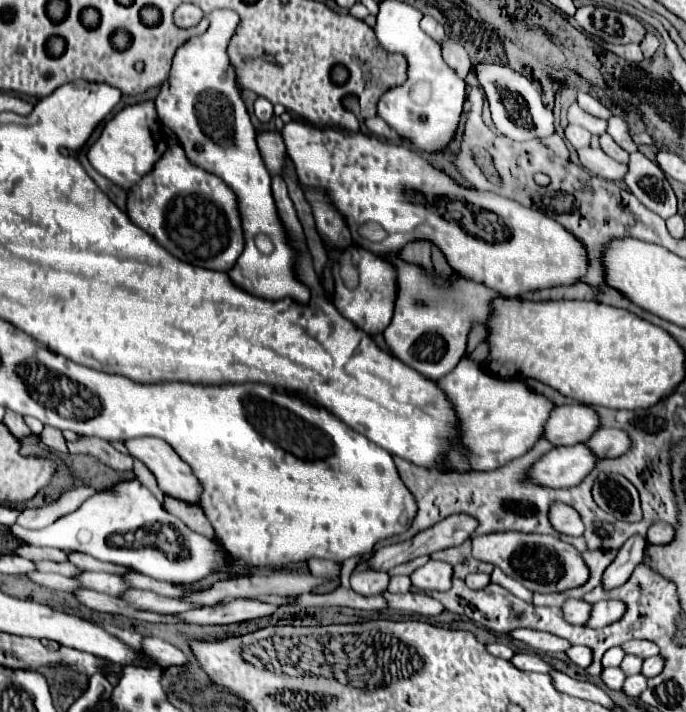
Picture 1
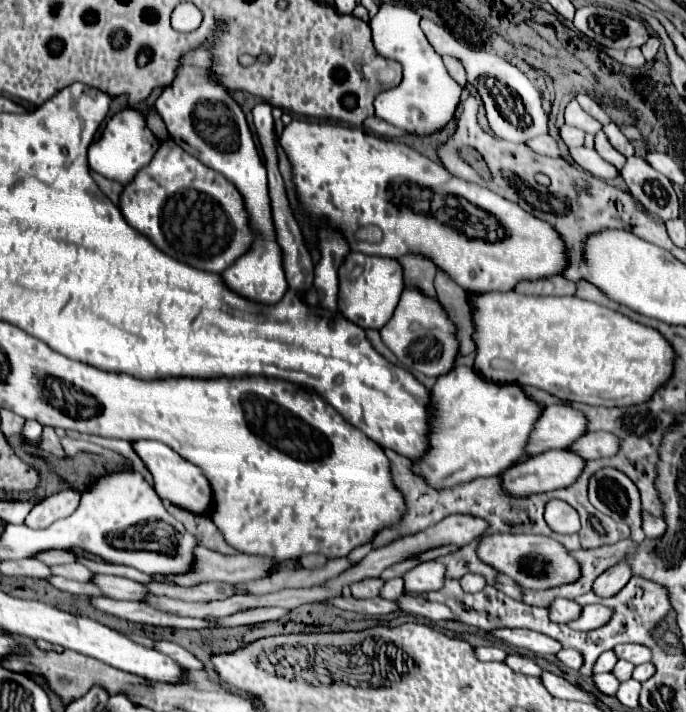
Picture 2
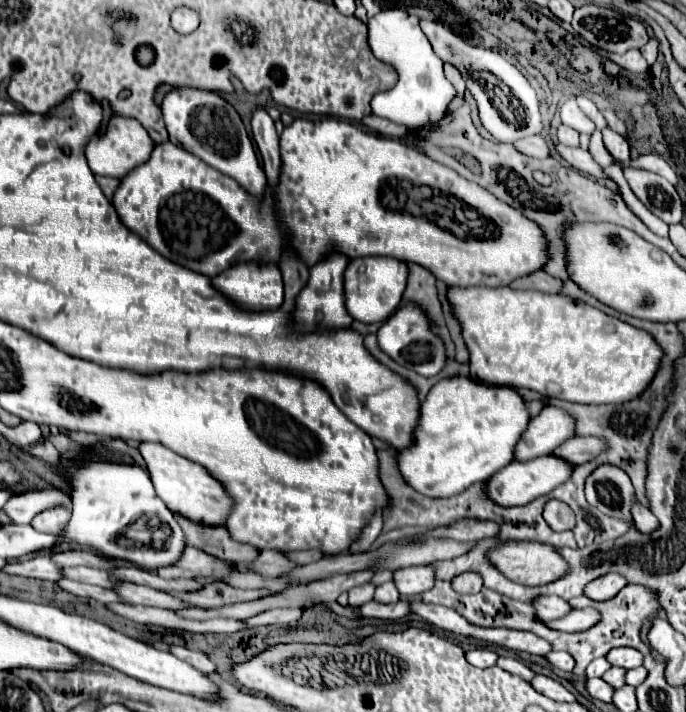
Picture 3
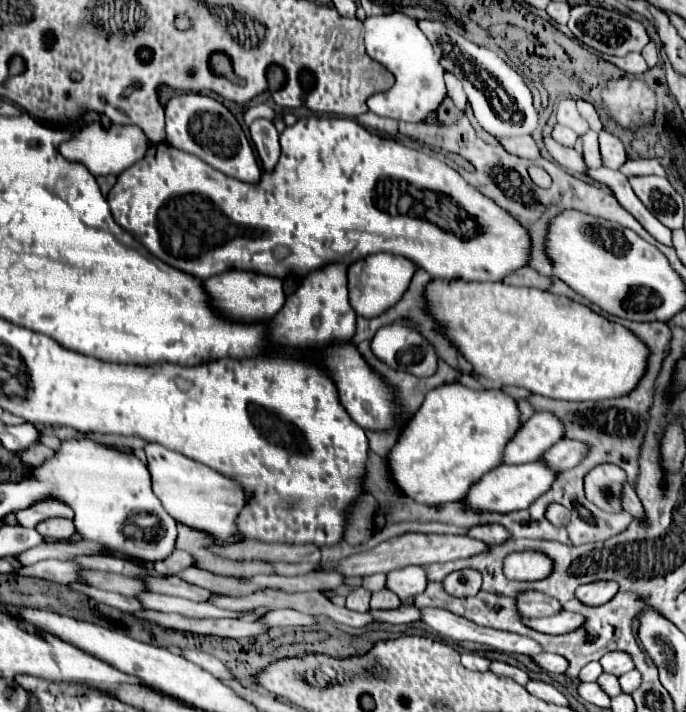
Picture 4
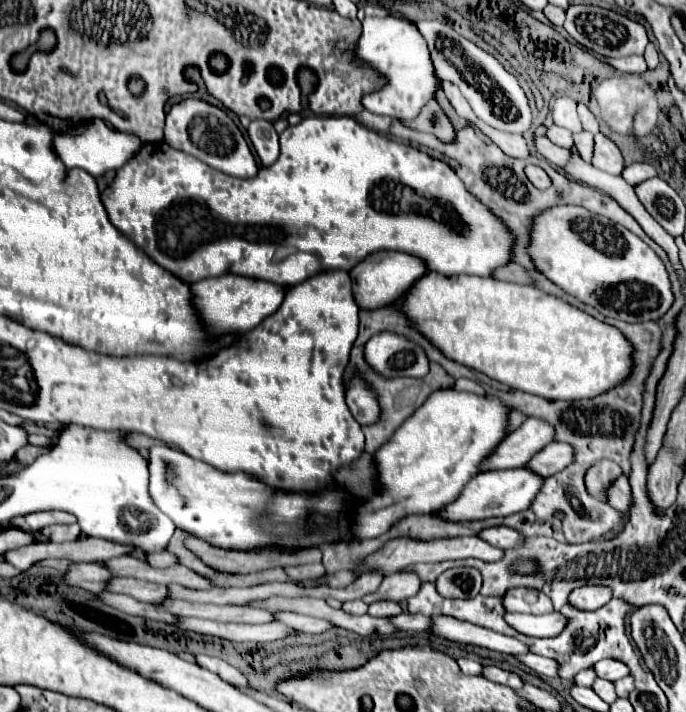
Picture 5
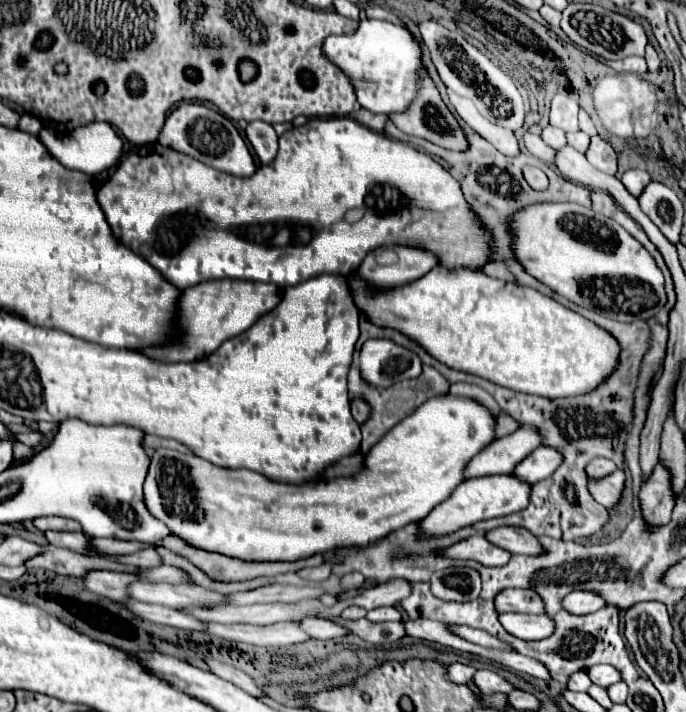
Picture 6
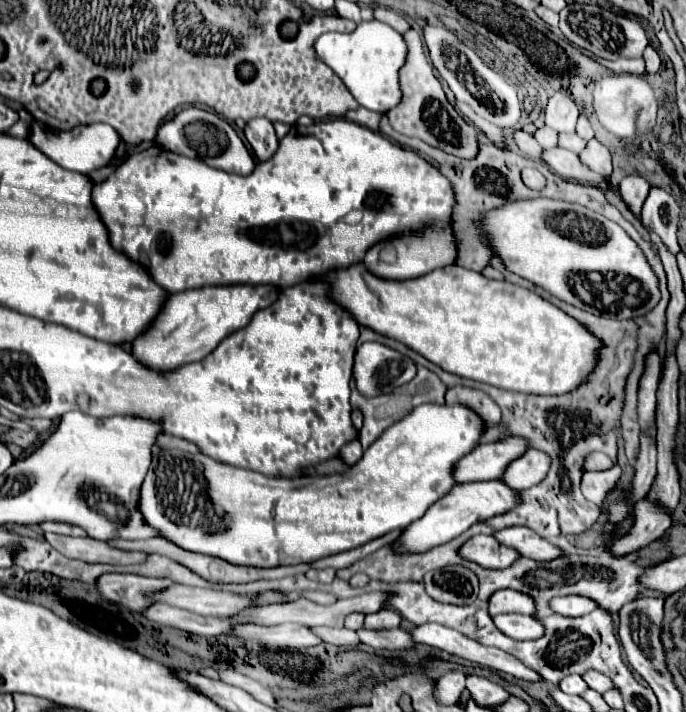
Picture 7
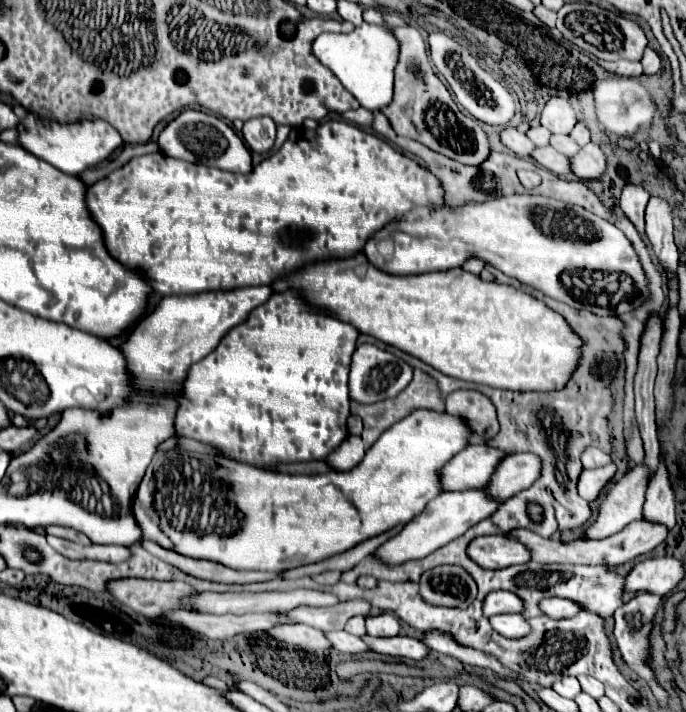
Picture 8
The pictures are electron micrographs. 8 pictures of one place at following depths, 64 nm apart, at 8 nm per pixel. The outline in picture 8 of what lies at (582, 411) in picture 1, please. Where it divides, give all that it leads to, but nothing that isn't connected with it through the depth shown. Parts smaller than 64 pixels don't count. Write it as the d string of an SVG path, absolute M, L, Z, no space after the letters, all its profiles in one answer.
M488 444L466 446L442 468L444 470L440 472L442 486L446 492L482 488L488 484L488 480L496 472L496 466L504 458L506 458L504 450L492 448Z

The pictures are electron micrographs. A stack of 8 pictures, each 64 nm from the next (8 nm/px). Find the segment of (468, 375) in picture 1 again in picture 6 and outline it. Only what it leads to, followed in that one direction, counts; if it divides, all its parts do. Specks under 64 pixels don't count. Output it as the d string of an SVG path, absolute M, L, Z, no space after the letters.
M436 396L426 400L420 408L416 408L416 412L412 412L410 416L406 416L400 424L396 424L396 428L392 428L392 432L388 432L388 436L384 436L384 440L380 440L380 444L376 444L376 448L372 448L366 454L366 468L350 478L336 478L336 480L318 480L318 482L308 482L308 484L282 484L282 482L274 482L268 480L262 474L256 474L252 470L228 470L228 468L220 468L214 466L206 460L200 460L198 456L190 454L190 452L178 452L178 450L168 450L168 448L158 448L152 456L152 464L150 464L150 472L146 476L146 484L144 484L144 498L146 498L146 506L148 510L160 518L162 522L168 524L168 528L172 530L174 536L184 538L188 544L196 546L196 548L204 548L204 550L212 550L212 552L220 552L232 558L242 558L242 560L300 560L312 554L322 554L326 550L332 548L342 548L342 546L364 546L368 542L374 542L386 534L390 534L392 530L398 530L410 522L418 522L424 516L428 516L428 512L432 512L432 508L436 508L436 504L444 502L454 488L458 488L464 482L464 470L468 466L468 462L482 452L486 446L490 446L496 440L496 416L492 416L492 412L488 412L488 408L476 404L474 400L468 400L464 396Z

